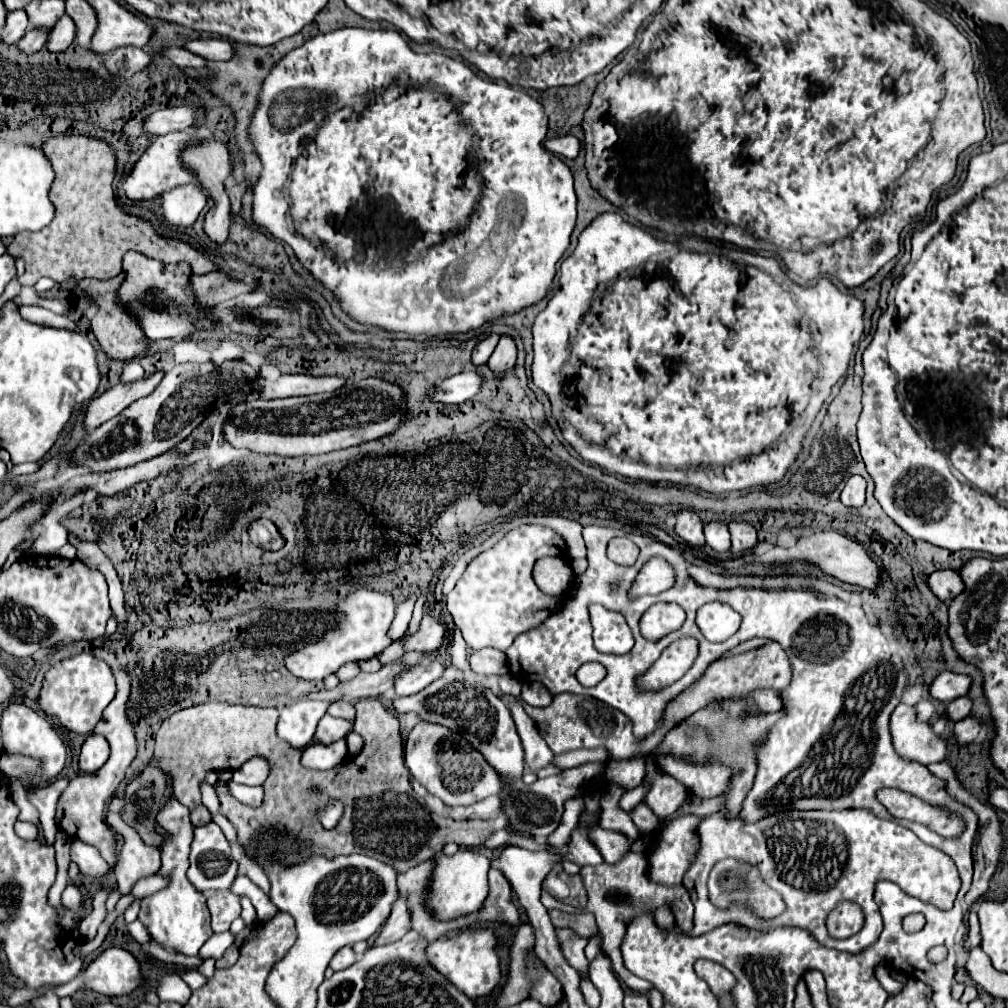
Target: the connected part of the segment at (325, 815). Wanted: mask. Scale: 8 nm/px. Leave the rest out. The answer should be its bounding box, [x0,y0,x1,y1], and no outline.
[319,802,343,830]

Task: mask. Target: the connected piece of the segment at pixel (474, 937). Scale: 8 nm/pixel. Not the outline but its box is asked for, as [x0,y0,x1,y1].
[425,930,501,998]

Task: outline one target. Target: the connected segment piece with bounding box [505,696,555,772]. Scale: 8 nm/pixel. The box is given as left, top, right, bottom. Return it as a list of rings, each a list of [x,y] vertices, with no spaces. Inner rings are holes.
[[[505,696],[505,702],[513,714],[513,720],[517,724],[523,748],[525,748],[525,766],[531,772],[541,770],[543,766],[547,766],[549,762],[553,762],[553,752],[549,750],[549,746],[545,744],[545,740],[541,738],[541,734],[535,728],[535,722],[527,716],[527,712],[521,708],[521,704],[517,702],[517,698],[513,696]]]

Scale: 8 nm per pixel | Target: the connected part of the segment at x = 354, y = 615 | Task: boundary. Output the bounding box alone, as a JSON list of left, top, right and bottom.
[287,588,395,680]

